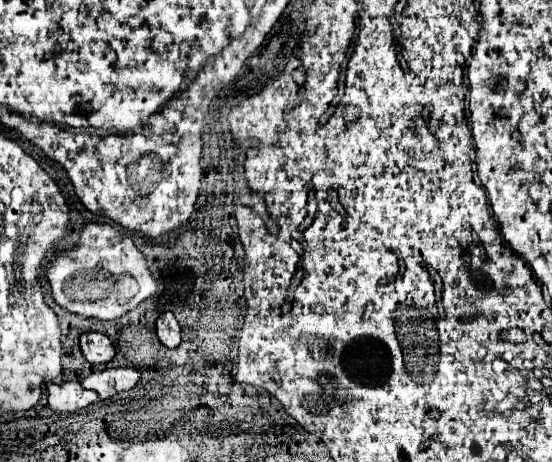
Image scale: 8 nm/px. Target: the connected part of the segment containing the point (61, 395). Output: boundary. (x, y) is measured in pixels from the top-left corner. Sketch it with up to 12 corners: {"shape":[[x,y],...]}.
{"shape":[[77,380],[47,384],[53,412],[75,412],[93,404],[97,392]]}

